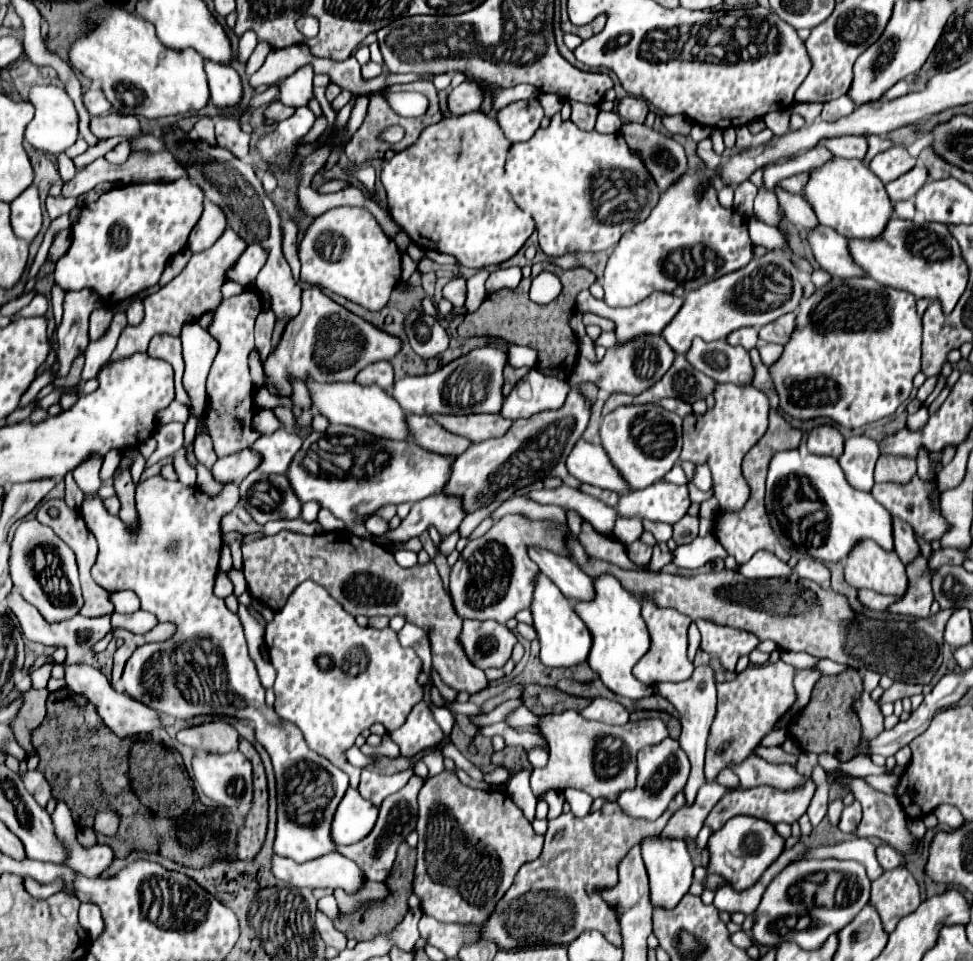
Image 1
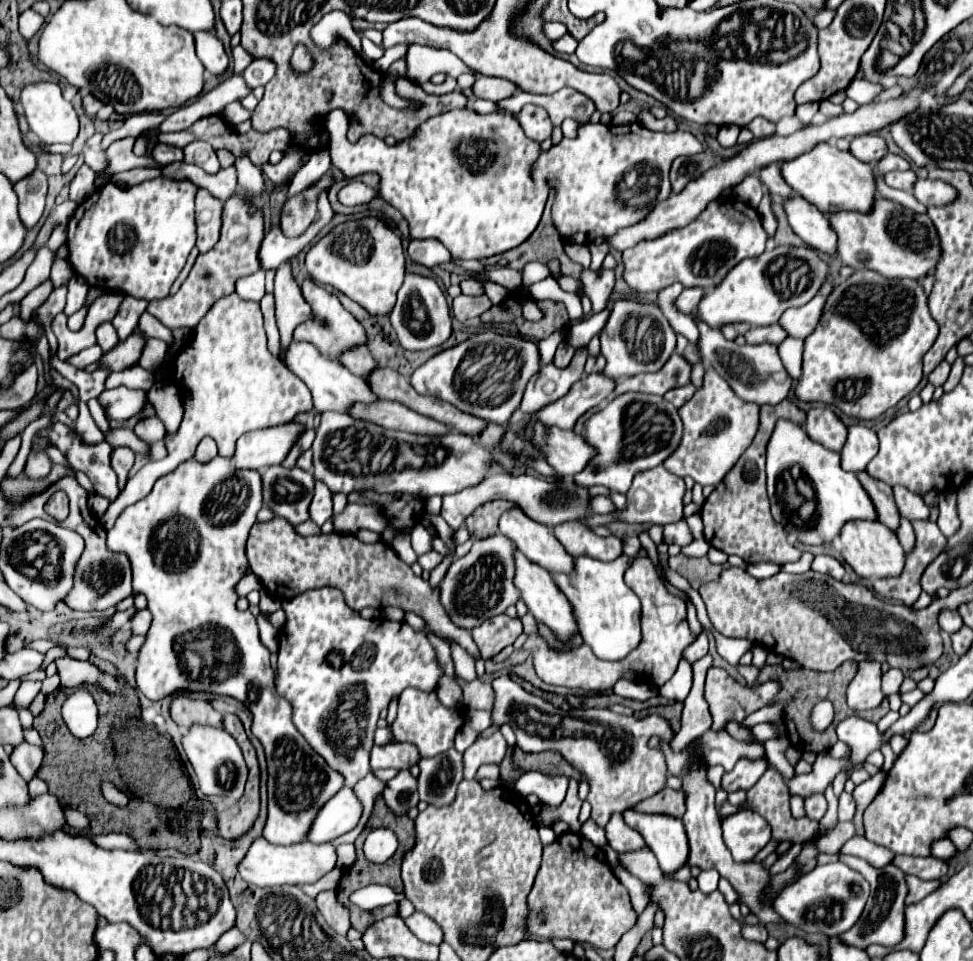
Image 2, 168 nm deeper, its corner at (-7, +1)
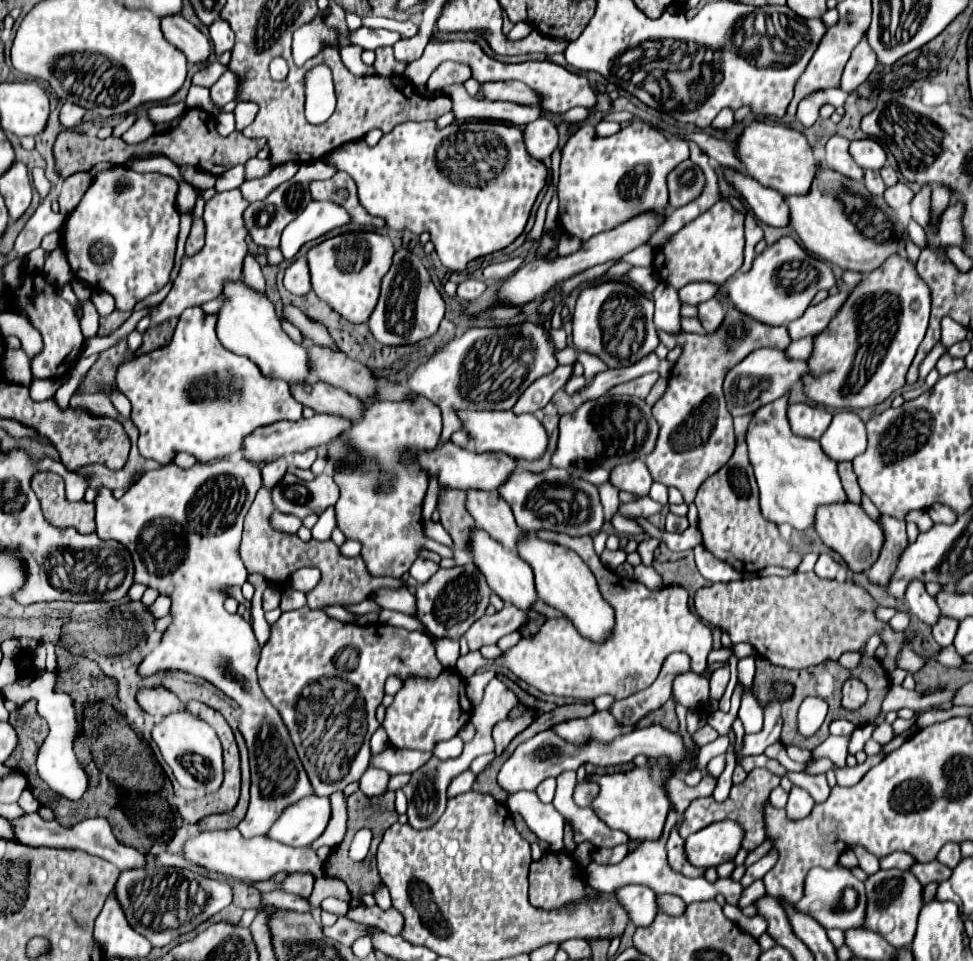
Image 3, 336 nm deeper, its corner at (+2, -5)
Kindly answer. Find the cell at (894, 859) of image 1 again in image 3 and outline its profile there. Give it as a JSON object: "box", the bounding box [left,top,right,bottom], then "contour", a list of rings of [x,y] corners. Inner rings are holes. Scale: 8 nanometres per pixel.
{"box":[912,860,952,886],"contour":[[[932,860],[932,862],[926,862],[926,864],[920,864],[920,862],[914,864],[912,872],[926,886],[930,882],[944,882],[944,880],[948,880],[950,874],[952,874],[952,868],[940,864],[938,860]]]}

